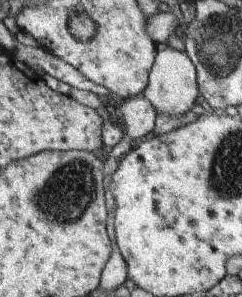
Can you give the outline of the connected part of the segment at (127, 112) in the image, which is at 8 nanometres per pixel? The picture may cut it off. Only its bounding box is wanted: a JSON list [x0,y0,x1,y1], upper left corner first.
[120,94,157,139]

